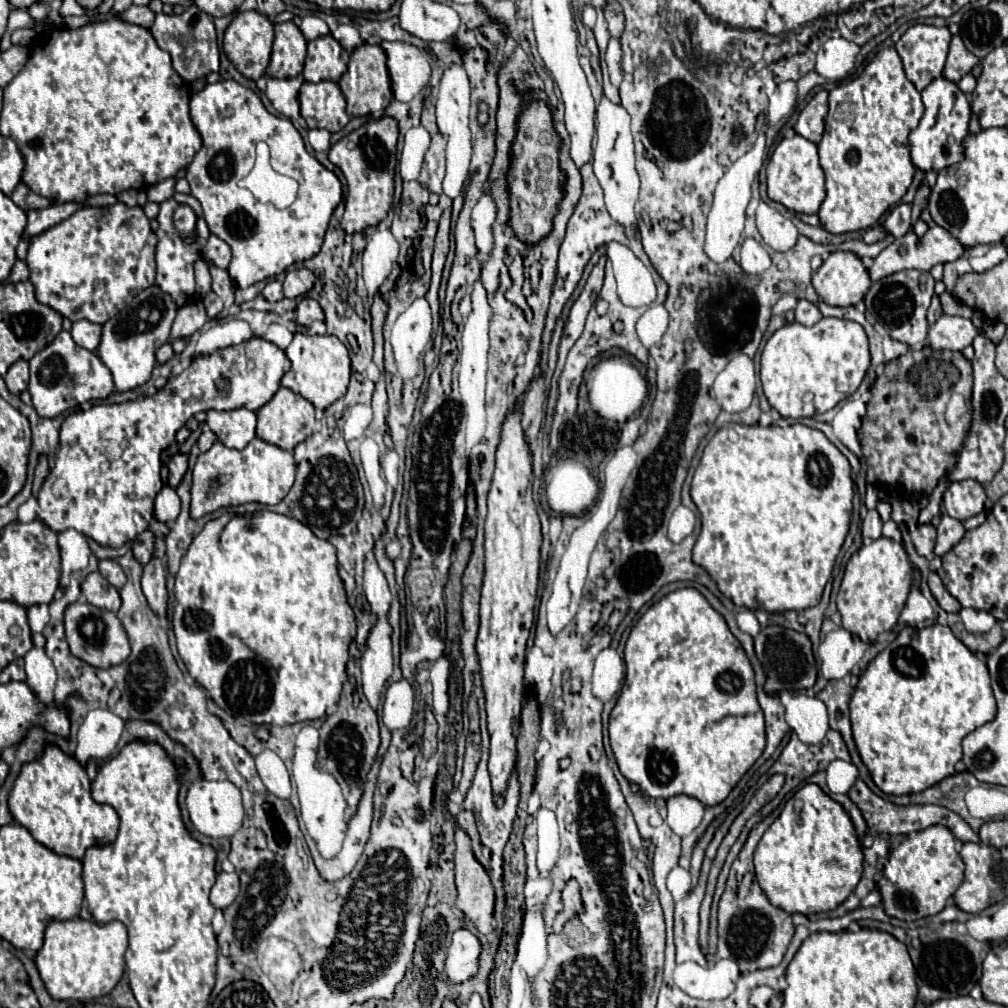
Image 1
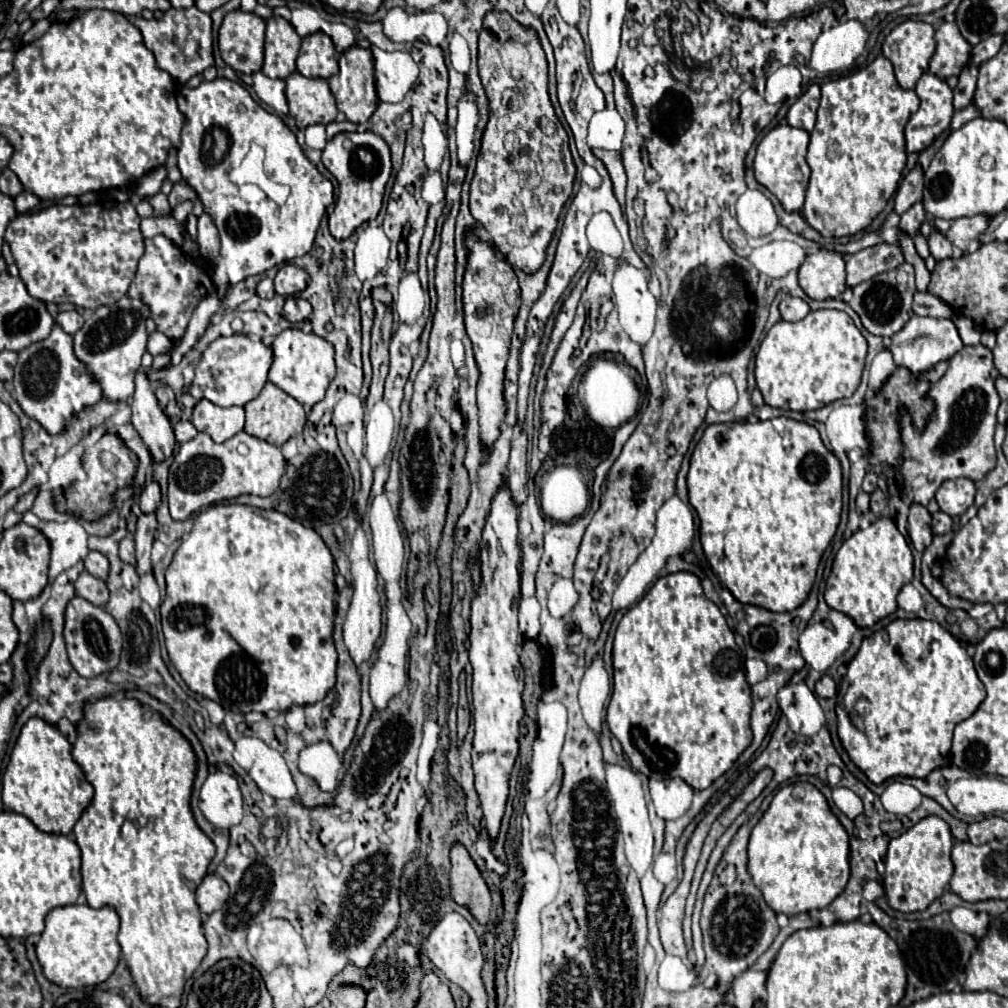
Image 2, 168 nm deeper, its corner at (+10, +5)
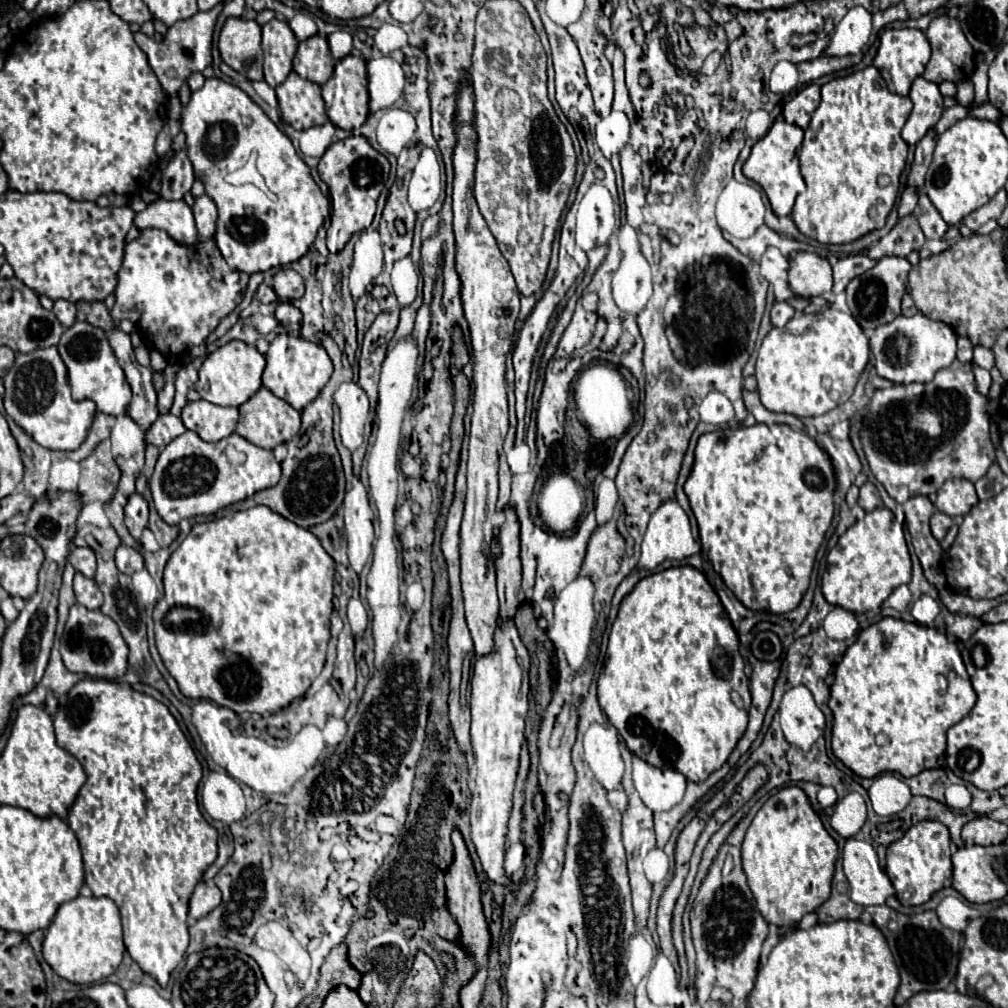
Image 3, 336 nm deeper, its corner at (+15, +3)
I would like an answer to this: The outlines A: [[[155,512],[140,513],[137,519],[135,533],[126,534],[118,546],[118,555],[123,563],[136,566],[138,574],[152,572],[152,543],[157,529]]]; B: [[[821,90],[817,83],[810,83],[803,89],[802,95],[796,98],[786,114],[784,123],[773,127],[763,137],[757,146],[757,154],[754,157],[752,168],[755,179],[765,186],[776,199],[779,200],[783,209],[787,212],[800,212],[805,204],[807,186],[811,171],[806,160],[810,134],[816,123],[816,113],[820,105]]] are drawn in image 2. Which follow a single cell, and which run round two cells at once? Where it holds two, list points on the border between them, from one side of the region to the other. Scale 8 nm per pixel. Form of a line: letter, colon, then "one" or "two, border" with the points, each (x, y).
A: two, border (134, 535), (135, 550), (136, 565)
B: two, border (784, 122), (791, 126), (804, 128), (810, 133)

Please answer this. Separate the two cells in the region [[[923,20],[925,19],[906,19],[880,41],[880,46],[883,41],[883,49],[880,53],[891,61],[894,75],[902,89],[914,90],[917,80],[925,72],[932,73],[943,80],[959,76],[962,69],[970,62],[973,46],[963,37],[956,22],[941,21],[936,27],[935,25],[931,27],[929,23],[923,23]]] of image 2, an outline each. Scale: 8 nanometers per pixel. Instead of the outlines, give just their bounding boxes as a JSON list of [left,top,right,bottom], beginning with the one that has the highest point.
[[880,18,936,90],[928,21,973,80]]

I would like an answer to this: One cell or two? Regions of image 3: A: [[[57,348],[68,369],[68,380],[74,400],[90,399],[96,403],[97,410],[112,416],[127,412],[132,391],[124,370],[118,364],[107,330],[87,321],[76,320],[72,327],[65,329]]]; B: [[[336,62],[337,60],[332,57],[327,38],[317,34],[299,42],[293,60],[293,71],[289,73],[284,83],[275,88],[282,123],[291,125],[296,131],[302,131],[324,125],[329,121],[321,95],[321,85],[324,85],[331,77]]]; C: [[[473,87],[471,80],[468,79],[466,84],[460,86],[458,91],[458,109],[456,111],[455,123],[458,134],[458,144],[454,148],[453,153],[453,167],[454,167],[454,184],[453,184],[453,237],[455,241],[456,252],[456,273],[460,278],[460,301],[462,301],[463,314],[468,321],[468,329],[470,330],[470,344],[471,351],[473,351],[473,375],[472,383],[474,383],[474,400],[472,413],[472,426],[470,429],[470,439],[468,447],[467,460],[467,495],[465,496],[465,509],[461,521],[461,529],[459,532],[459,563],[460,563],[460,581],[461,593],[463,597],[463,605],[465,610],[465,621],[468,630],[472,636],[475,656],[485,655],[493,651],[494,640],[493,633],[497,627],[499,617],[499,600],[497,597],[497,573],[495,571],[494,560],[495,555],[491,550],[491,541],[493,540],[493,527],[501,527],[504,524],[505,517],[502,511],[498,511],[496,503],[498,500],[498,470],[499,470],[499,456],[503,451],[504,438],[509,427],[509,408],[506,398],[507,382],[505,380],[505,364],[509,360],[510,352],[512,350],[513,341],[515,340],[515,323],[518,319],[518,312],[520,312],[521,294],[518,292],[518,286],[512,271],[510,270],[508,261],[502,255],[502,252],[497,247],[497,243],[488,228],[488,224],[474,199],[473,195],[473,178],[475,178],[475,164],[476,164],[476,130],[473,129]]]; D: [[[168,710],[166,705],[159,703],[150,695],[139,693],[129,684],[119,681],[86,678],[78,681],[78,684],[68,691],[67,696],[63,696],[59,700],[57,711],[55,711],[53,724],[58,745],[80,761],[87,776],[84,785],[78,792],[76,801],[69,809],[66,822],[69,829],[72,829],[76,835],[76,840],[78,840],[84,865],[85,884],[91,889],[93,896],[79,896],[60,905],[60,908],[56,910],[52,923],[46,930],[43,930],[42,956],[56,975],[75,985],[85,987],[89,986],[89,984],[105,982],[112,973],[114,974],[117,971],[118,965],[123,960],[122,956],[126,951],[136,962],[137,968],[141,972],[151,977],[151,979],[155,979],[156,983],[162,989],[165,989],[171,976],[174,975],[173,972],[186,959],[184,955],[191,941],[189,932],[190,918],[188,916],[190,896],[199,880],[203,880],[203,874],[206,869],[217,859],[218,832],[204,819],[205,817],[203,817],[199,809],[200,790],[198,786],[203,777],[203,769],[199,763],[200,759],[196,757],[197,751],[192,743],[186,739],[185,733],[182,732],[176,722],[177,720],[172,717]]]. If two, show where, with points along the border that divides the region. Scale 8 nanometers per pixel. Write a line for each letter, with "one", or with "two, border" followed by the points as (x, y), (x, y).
A: one
B: two, border (293, 71), (304, 78), (314, 80), (320, 85)
C: one
D: two, border (93, 896), (107, 896), (117, 906), (125, 950)

